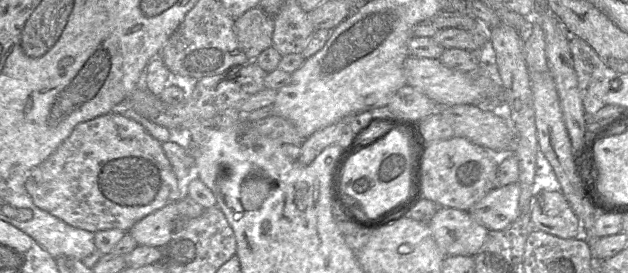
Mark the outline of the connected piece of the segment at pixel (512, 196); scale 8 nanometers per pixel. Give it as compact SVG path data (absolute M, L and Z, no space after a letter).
M516 183L493 188L468 209L470 216L489 231L503 230L520 214L520 186Z

